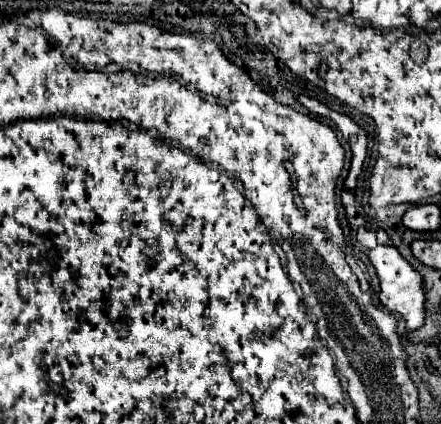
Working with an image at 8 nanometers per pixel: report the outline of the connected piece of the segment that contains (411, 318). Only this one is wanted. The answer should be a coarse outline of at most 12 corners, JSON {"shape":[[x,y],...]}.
{"shape":[[395,246],[369,256],[379,276],[379,302],[405,320],[425,322],[423,278]]}

